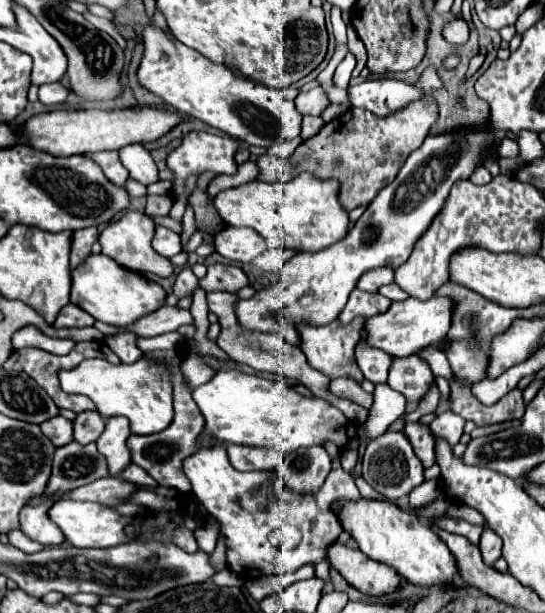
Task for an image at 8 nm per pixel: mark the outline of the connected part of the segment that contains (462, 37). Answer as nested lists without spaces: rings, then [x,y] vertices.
[[[456,18],[444,26],[442,34],[452,44],[464,44],[468,40],[468,24],[462,18]]]

